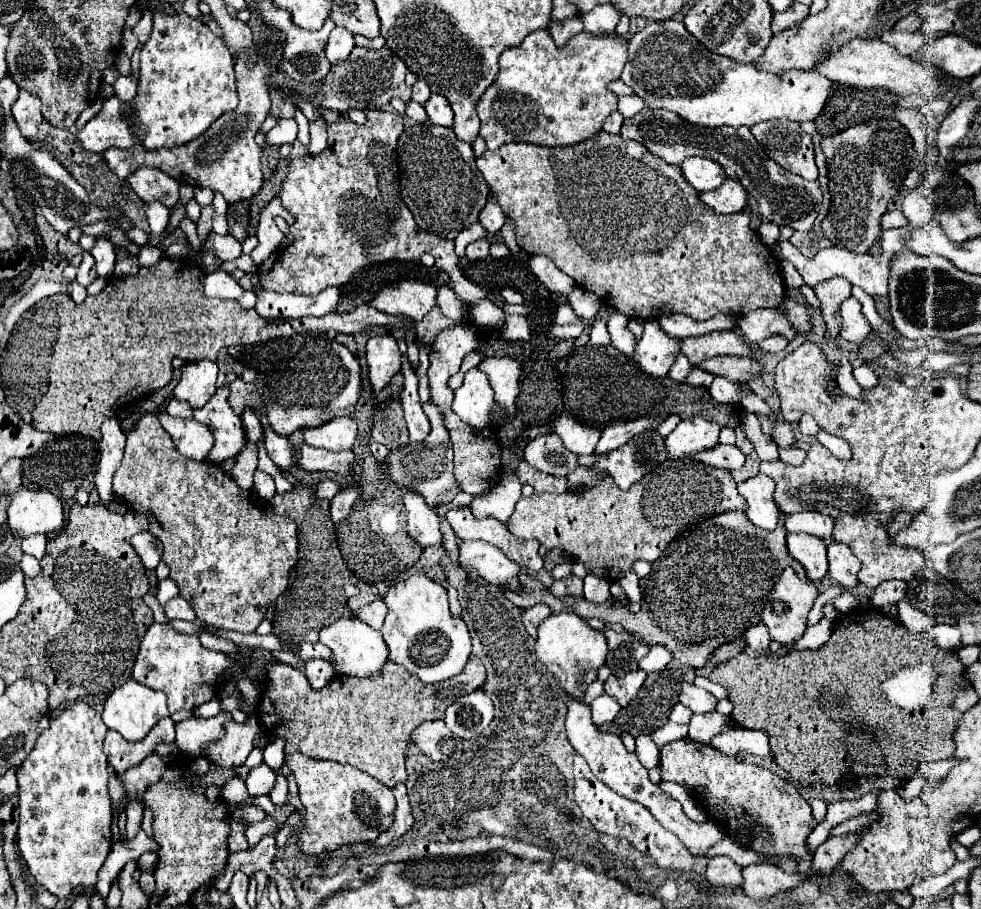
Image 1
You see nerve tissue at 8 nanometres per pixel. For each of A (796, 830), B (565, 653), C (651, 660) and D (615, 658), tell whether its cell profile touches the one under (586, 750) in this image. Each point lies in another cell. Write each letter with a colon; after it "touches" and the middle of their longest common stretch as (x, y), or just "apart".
A: touches (717, 825)
B: touches (574, 696)
C: apart
D: apart

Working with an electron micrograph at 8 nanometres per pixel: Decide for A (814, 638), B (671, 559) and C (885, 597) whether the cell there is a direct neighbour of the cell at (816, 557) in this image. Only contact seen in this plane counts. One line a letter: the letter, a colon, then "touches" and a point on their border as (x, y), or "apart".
A: apart
B: touches (788, 550)
C: apart

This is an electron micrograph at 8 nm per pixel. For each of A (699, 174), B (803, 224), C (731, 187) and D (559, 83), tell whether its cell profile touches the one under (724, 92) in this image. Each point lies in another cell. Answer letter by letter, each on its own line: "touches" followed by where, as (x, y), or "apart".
A: apart
B: touches (692, 122)
C: apart
D: touches (626, 58)

